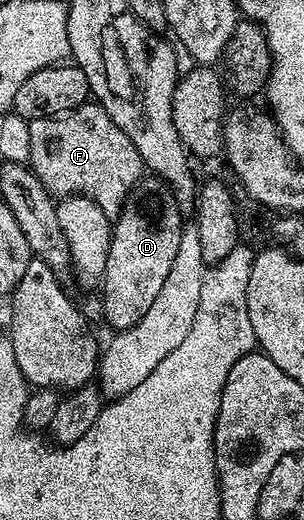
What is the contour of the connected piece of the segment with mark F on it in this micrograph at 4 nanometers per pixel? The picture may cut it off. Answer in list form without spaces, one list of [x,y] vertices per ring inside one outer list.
[[[89,100],[70,114],[61,114],[59,118],[34,118],[29,121],[30,152],[27,165],[42,180],[48,193],[57,199],[70,198],[73,195],[93,198],[106,212],[109,220],[119,214],[128,194],[145,173],[144,161],[138,156],[138,148],[130,144],[130,136],[110,120],[108,113],[100,103]]]

